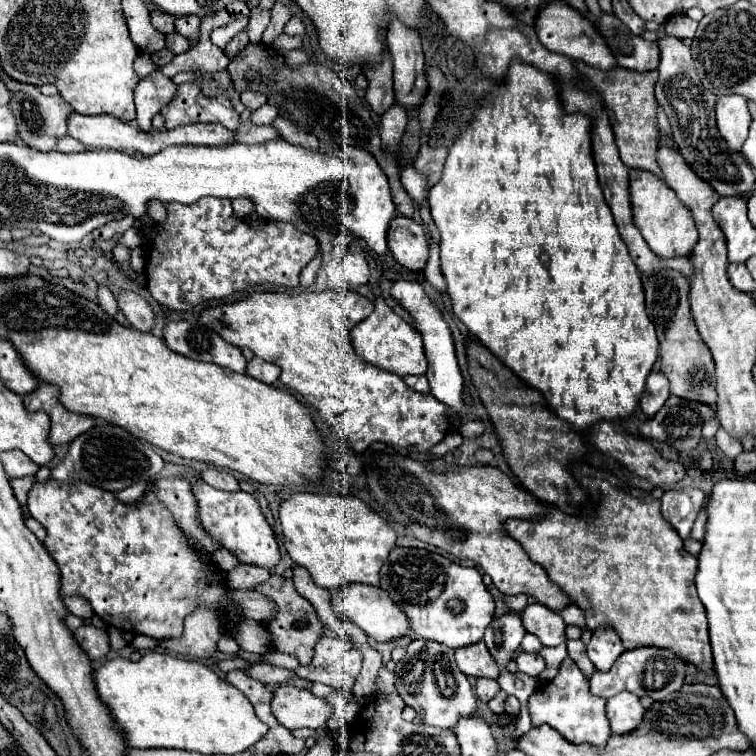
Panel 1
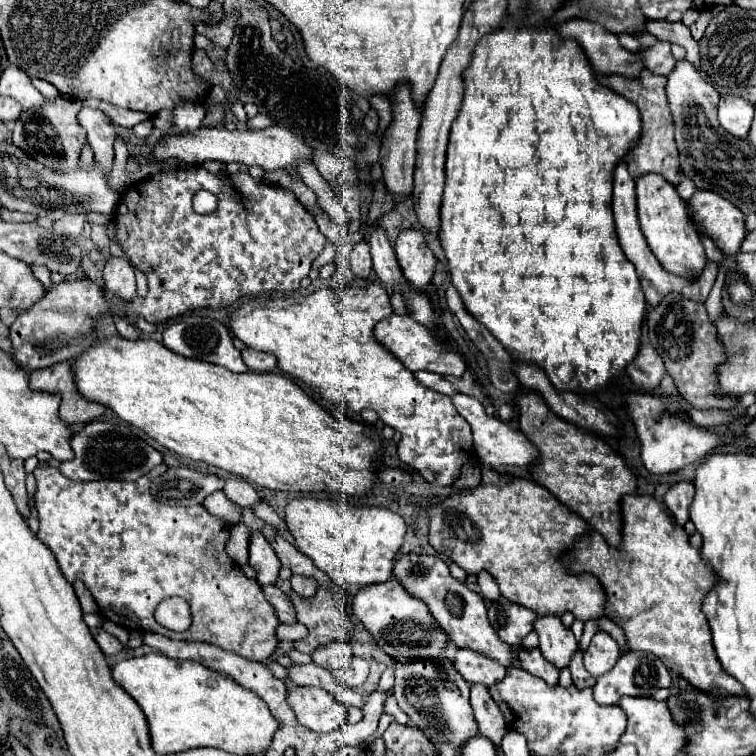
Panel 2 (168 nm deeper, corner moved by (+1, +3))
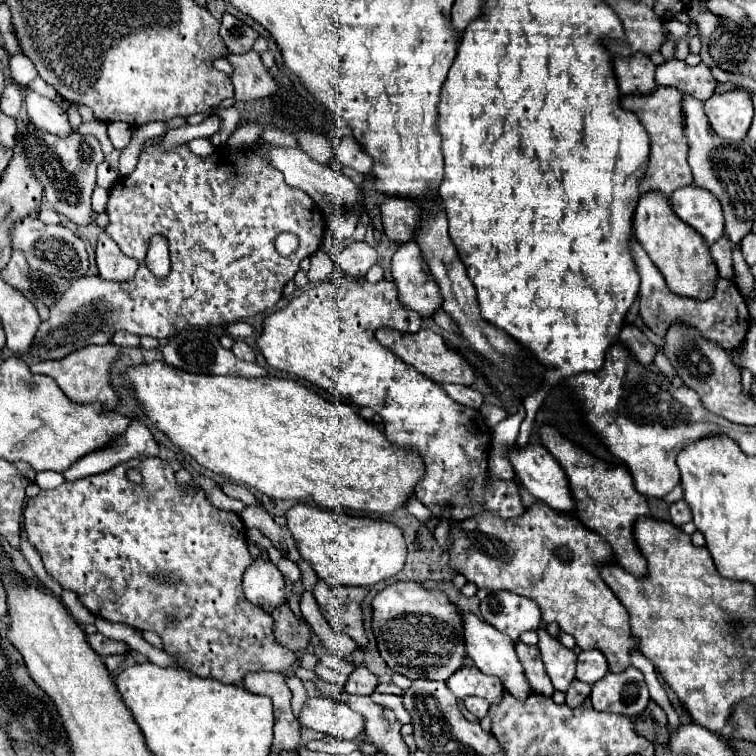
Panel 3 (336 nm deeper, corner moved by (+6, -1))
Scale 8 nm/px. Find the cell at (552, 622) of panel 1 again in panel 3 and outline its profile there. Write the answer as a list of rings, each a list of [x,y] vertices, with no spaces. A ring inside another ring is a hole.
[[[539,628],[537,632],[539,632],[539,644],[537,646],[541,650],[547,674],[551,676],[555,690],[567,692],[569,684],[575,680],[577,656],[575,656],[575,652],[563,648],[563,644],[557,638],[551,638],[545,630]],[[561,648],[563,648],[563,652],[561,652]]]

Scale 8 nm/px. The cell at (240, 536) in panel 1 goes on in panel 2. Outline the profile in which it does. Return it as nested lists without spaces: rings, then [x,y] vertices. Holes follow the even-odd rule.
[[[252,530],[248,552],[250,552],[248,564],[256,570],[258,584],[274,584],[278,580],[280,560],[276,556],[274,548],[270,546],[270,542],[262,536],[262,532]]]

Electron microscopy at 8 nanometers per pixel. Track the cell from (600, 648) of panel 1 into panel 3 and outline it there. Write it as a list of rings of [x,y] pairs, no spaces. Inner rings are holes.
[[[581,650],[577,658],[577,680],[593,684],[609,672],[609,664],[599,650]]]

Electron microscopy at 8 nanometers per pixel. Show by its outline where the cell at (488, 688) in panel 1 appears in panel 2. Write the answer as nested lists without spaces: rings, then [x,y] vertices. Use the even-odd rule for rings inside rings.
[[[472,684],[470,704],[474,708],[474,718],[478,722],[480,734],[488,736],[498,746],[506,732],[506,722],[498,704],[490,696],[490,690],[484,684]]]

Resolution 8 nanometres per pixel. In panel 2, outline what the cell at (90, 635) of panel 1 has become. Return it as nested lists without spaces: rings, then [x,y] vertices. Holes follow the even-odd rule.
[[[92,628],[90,632],[92,632],[92,638],[96,640],[96,644],[100,646],[100,650],[102,650],[106,656],[118,654],[118,652],[122,650],[122,644],[120,644],[114,636],[110,636],[108,632],[104,632],[102,628]]]

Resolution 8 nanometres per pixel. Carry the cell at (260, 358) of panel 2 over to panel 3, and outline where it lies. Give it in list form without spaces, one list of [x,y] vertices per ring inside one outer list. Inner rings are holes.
[[[237,340],[237,342],[233,344],[231,352],[233,352],[237,358],[241,358],[241,360],[255,362],[255,352],[253,352],[253,348],[251,348],[247,342],[243,342],[243,340]]]

